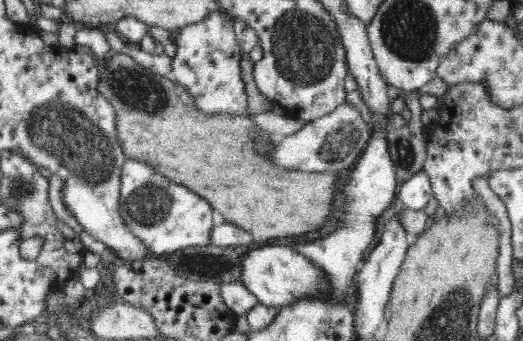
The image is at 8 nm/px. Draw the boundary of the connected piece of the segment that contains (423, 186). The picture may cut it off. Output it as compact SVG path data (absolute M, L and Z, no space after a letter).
M421 170L403 181L399 186L397 199L401 200L407 209L422 210L433 195L429 175L425 170Z

